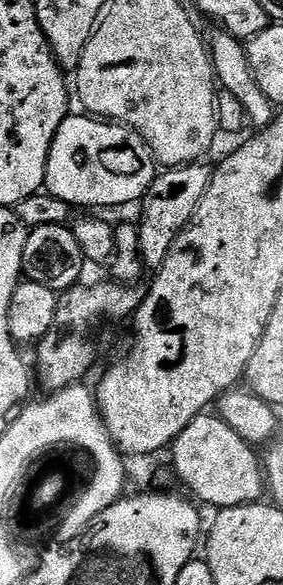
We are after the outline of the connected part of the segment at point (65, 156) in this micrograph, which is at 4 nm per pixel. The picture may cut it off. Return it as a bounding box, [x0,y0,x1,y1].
[46,115,157,207]

